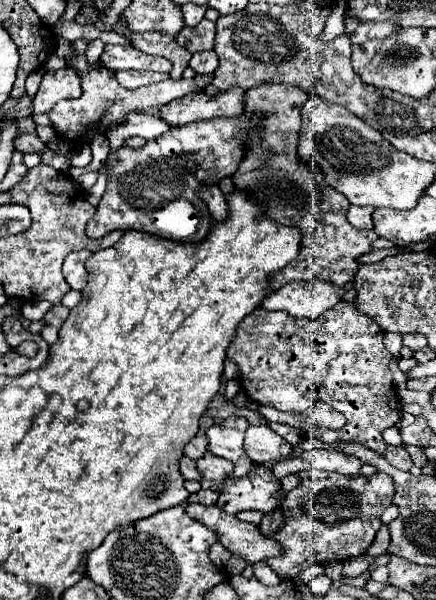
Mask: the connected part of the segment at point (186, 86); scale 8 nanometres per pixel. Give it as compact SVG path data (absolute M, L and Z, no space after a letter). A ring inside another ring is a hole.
M77 39L77 41L71 43L71 47L73 47L73 55L71 55L67 65L77 71L77 75L81 79L83 93L75 101L59 101L59 103L55 103L53 109L49 111L49 119L53 121L55 131L69 145L90 144L97 133L107 133L109 127L115 127L115 125L123 123L129 113L143 113L143 111L151 111L155 107L163 107L165 103L171 103L173 99L179 99L179 97L189 95L193 91L203 91L205 85L211 81L211 75L197 75L195 79L179 79L179 81L167 79L167 81L151 83L151 85L145 85L145 87L129 91L129 89L123 89L117 83L115 73L111 73L111 69L107 69L101 61L89 63L89 59L85 55L85 51L89 47L87 39ZM83 127L86 128L87 134L83 134Z

